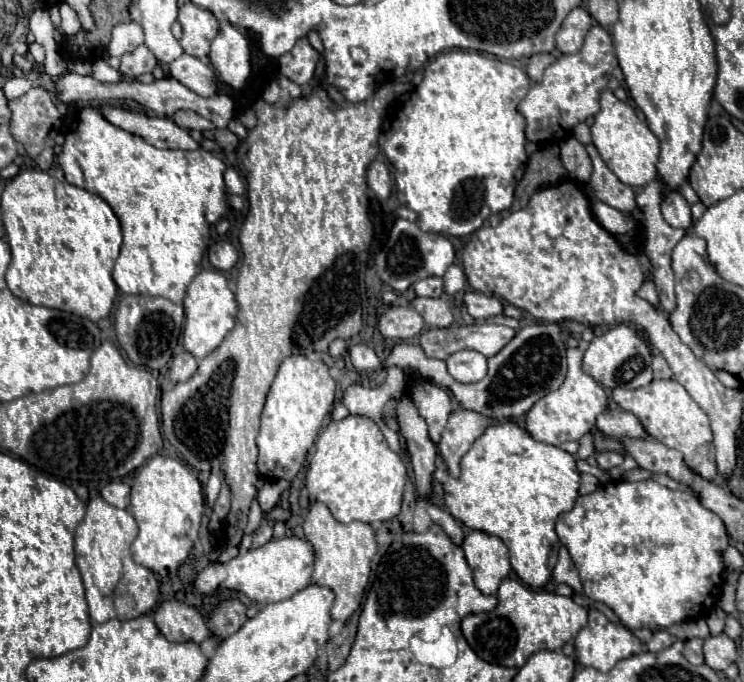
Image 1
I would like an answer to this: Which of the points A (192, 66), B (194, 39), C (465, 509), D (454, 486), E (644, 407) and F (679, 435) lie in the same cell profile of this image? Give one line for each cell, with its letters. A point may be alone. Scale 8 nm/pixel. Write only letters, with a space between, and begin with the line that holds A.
A
B
C D
E F

